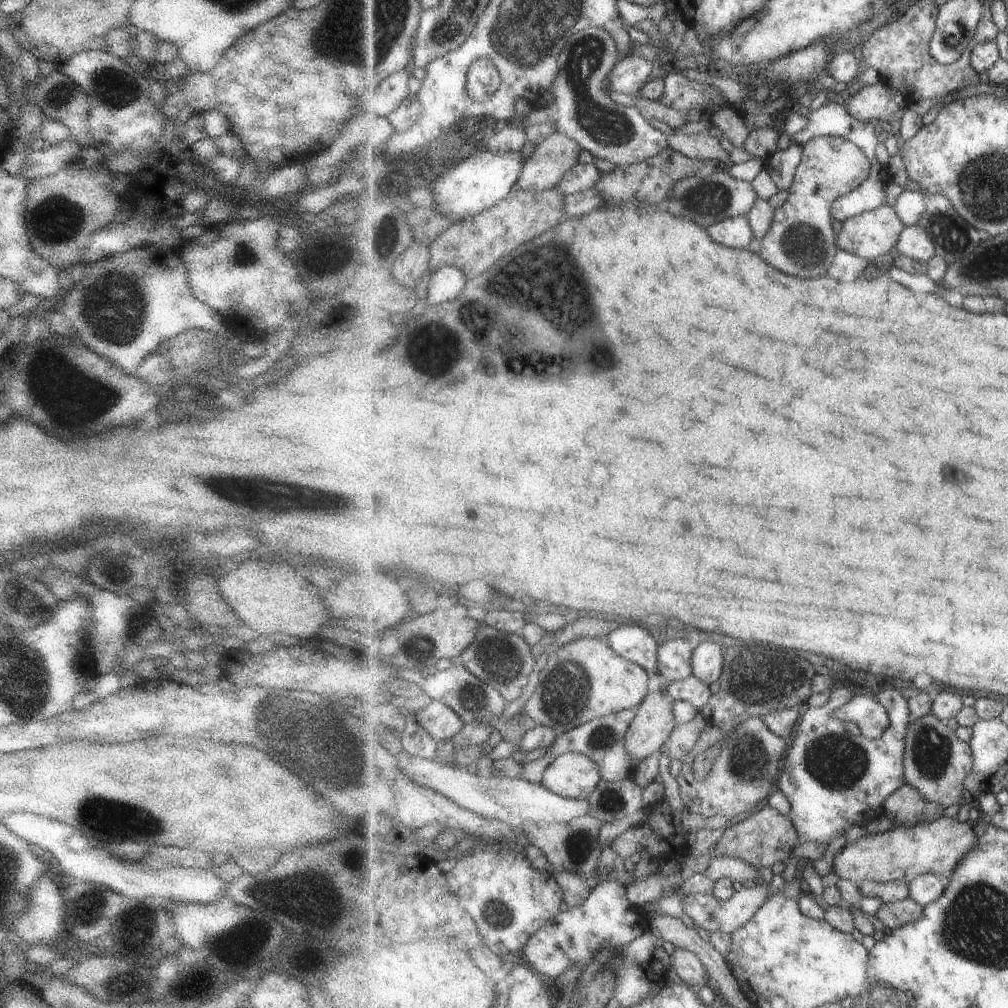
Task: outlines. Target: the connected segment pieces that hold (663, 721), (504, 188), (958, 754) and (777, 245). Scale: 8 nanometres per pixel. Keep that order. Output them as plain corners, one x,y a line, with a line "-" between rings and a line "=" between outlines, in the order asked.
647,672
647,676
649,676
650,694
638,706
638,715
635,717
634,723
631,724
630,730
627,731
625,738
626,751
632,756
632,763
635,766
648,756
659,753
675,727
679,725
676,723
676,716
674,715
674,702
676,700
666,692
672,682
659,672
655,672
655,674
=
479,149
470,157
461,160
454,169
432,184
436,208
441,214
448,215
455,223
463,219
481,215
495,204
506,199
513,191
522,174
525,161
520,151
490,151
=
926,715
923,719
913,721
906,736
906,756
904,758
906,768
906,782
919,789
930,801
947,806
963,805
971,796
964,787
965,779
972,773
974,756
970,742
962,741
956,732
947,724
939,720
935,715
=
821,135
811,139
804,148
802,163
798,166
793,184
788,190
787,201
781,207
776,208
774,223
761,240
763,260
767,260
771,266
787,274
795,274
803,278
827,274
827,270
831,268
840,249
837,244
838,234
835,234
833,230
833,203
863,184
863,181
867,180
870,175
870,168
870,158
863,152
863,149
846,138

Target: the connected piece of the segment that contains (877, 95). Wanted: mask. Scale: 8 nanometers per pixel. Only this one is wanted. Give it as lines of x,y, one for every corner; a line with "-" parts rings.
881,80
877,84
861,87
844,102
851,114
862,121
895,120
911,104
900,90

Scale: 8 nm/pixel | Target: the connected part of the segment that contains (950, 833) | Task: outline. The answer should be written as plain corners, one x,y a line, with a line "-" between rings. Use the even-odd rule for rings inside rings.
945,817
935,819
933,822
913,825
895,825
891,830
882,833
867,833
857,842
849,843
840,853
830,861
831,870
841,879
849,879
856,883
863,881
875,881
878,883
887,881
903,881
909,884
915,877
924,874
938,874
948,879
953,871
962,863
964,856
972,851
978,843
978,834
967,820
960,822
957,817

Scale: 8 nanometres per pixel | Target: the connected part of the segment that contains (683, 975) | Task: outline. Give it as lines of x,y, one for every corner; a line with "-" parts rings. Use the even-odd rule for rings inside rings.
676,947
671,955
671,971
677,979
696,986
709,986
709,976
705,965
690,950

